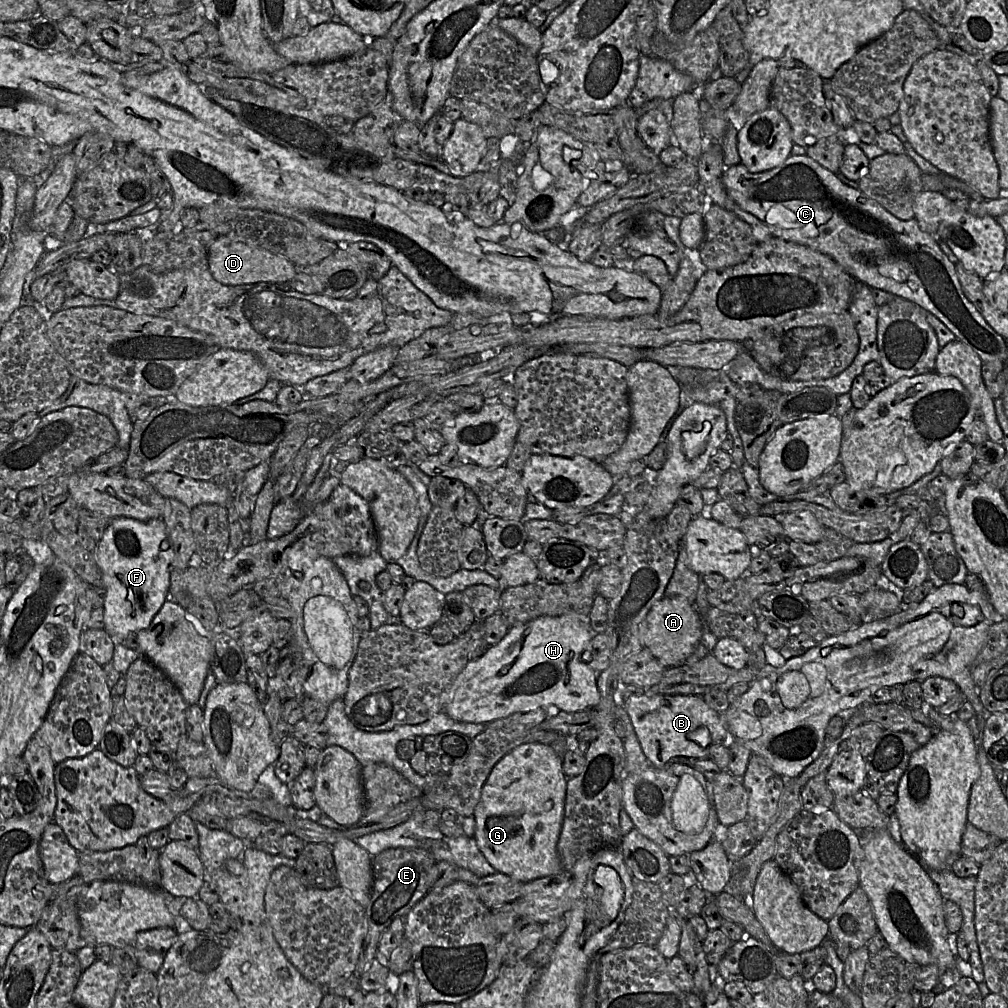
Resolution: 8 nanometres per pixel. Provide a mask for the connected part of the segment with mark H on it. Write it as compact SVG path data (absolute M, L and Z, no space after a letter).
M564 614L541 616L524 624L511 626L504 638L490 646L480 658L468 661L457 676L444 711L453 720L468 723L489 723L515 712L556 706L562 711L578 712L595 708L600 702L598 674L582 661L583 650L596 634L589 616Z

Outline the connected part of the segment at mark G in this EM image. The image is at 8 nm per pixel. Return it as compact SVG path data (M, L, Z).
M524 743L495 764L472 816L477 846L497 872L522 883L563 873L557 844L564 819L567 781L561 757L549 744Z

